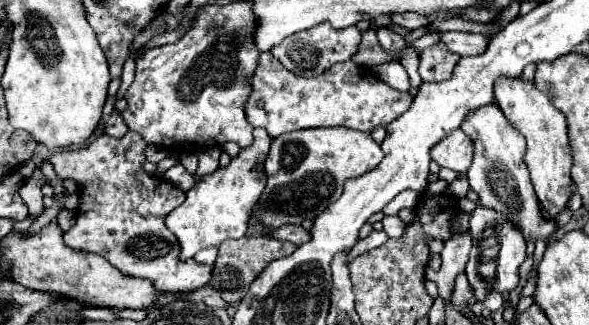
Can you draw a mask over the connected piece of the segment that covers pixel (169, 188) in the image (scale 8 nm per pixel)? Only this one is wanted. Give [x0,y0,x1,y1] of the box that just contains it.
[50,131,210,293]

